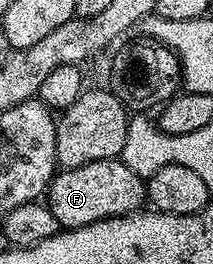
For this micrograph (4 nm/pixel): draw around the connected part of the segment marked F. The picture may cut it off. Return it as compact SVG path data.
M122 159L98 160L85 166L56 171L47 185L45 203L53 210L60 229L80 228L111 216L125 216L140 211L145 204L145 180L134 167L122 164Z

